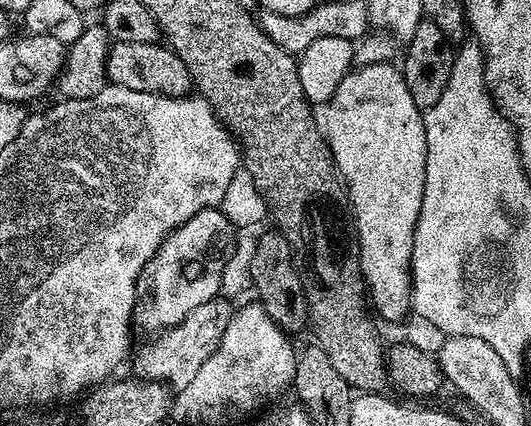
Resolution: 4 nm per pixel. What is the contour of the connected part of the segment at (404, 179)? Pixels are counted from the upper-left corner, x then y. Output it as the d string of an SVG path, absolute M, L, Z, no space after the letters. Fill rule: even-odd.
M384 63L351 70L341 80L324 111L324 136L347 191L348 205L359 240L359 265L363 271L363 283L370 307L377 316L379 311L380 321L406 321L412 311L413 234L417 230L421 199L424 198L425 156L428 153L422 109L413 101L402 71L392 63Z

